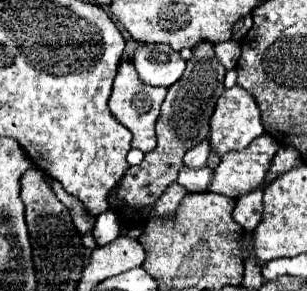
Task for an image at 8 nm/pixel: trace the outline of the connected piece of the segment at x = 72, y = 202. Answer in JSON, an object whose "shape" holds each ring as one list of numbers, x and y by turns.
{"shape":[[53,181,53,193,55,197,69,209,69,215,77,227,77,231,81,235,85,233,91,233,93,227,95,227,95,217,91,217,85,209,85,205,77,199,77,197,71,197,67,191,63,191,63,185,59,185,59,181]]}

